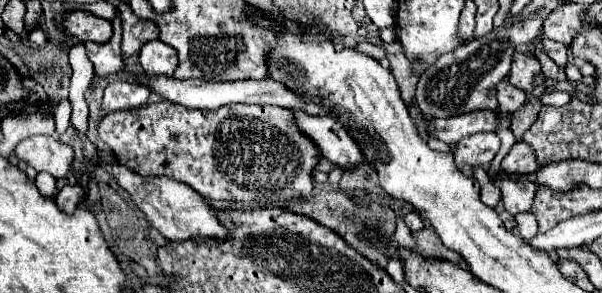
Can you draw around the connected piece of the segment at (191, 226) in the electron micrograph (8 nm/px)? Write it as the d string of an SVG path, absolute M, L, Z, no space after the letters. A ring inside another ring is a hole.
M112 162L112 174L120 188L124 188L132 202L138 206L138 210L144 214L144 218L150 222L152 228L156 228L162 236L168 240L190 240L198 236L212 236L212 238L226 238L226 230L222 230L222 224L218 222L214 208L202 200L198 192L194 192L188 184L182 184L178 180L172 180L168 176L148 176L142 178L140 174L128 170L126 166Z

